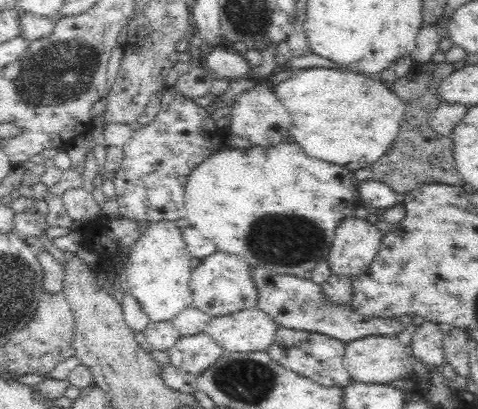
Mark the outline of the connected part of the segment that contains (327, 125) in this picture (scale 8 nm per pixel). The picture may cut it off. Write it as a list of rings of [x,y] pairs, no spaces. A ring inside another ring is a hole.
[[[314,67],[296,70],[288,79],[276,85],[274,92],[289,111],[291,136],[298,141],[304,153],[308,153],[308,157],[336,163],[355,172],[378,161],[392,147],[400,131],[405,104],[392,91],[388,91],[384,83],[348,71]]]

